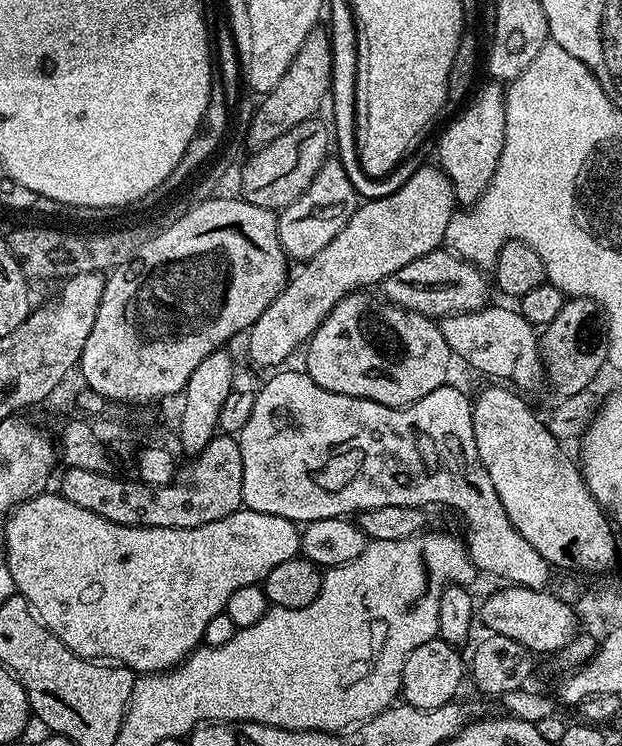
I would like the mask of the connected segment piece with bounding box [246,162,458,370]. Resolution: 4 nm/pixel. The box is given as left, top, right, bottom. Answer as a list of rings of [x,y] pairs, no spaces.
[[[425,163],[423,167],[411,175],[407,179],[406,184],[396,193],[392,193],[389,196],[378,196],[375,198],[368,198],[363,201],[357,207],[356,213],[350,218],[350,222],[346,222],[346,226],[342,226],[342,230],[338,230],[338,234],[334,234],[334,238],[330,238],[330,242],[326,242],[326,246],[322,246],[322,250],[318,250],[318,254],[314,254],[310,259],[303,261],[299,265],[300,273],[293,275],[285,284],[284,289],[278,294],[278,298],[274,298],[274,302],[270,302],[270,306],[266,306],[266,310],[262,310],[262,314],[252,324],[251,328],[246,333],[246,339],[248,339],[248,356],[257,364],[260,368],[272,368],[268,370],[276,370],[281,367],[280,364],[283,360],[288,360],[292,356],[292,351],[296,347],[307,345],[311,340],[312,335],[318,330],[318,326],[324,319],[330,314],[330,310],[334,310],[334,306],[344,296],[347,296],[349,292],[359,292],[361,290],[371,289],[371,284],[379,285],[390,274],[394,274],[394,270],[402,270],[402,266],[406,266],[406,262],[414,262],[418,258],[422,258],[426,254],[437,251],[444,244],[444,235],[446,234],[446,226],[450,226],[454,213],[458,208],[458,201],[455,196],[455,190],[452,187],[452,182],[443,169],[437,166],[435,163]]]

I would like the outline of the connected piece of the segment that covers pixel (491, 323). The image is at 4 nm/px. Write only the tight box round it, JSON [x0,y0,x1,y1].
[439,306,545,389]

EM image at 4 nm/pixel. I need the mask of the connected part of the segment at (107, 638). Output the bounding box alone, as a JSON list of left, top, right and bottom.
[3,490,301,674]

